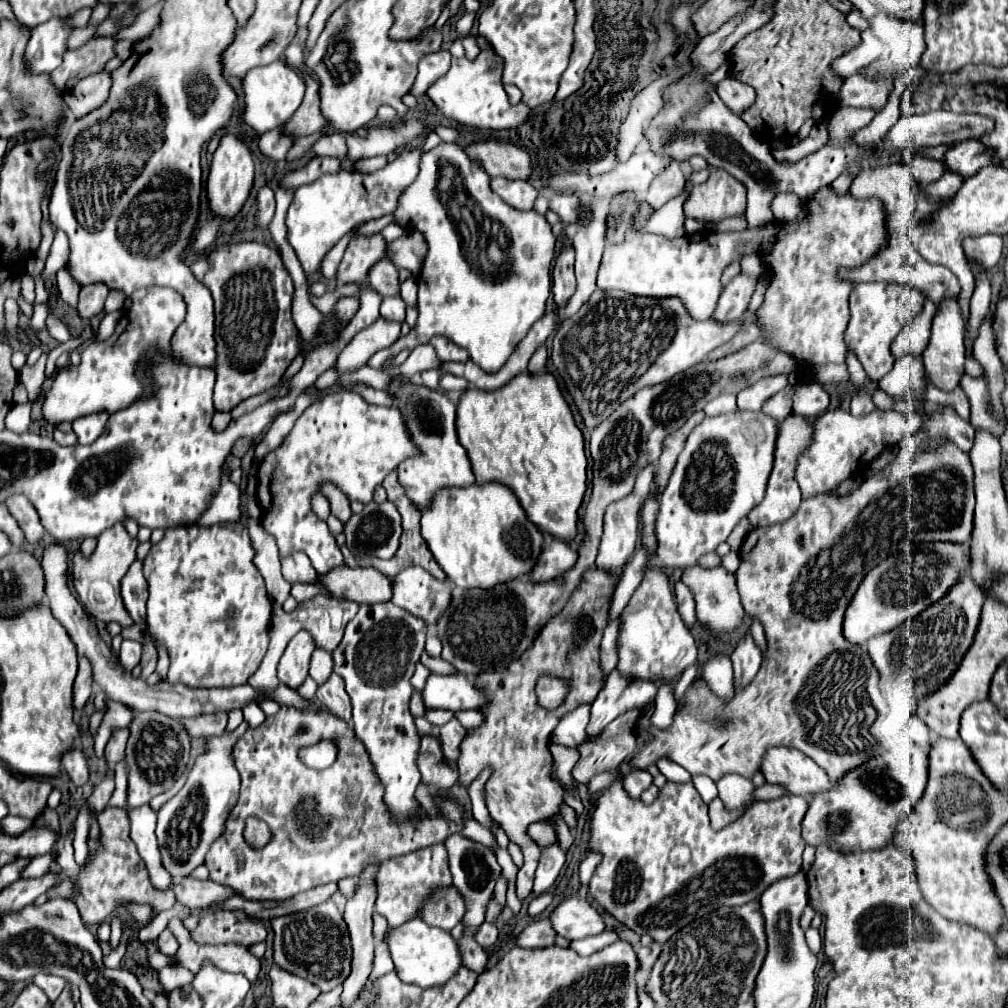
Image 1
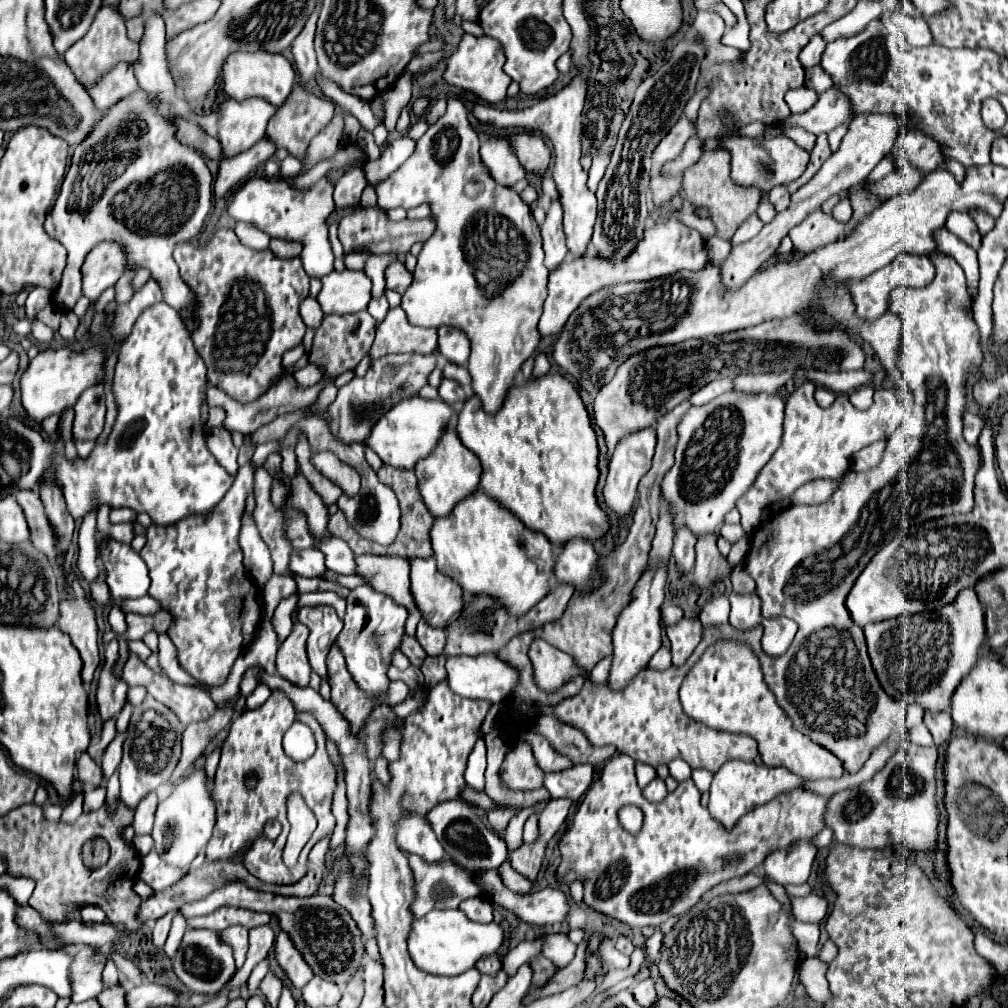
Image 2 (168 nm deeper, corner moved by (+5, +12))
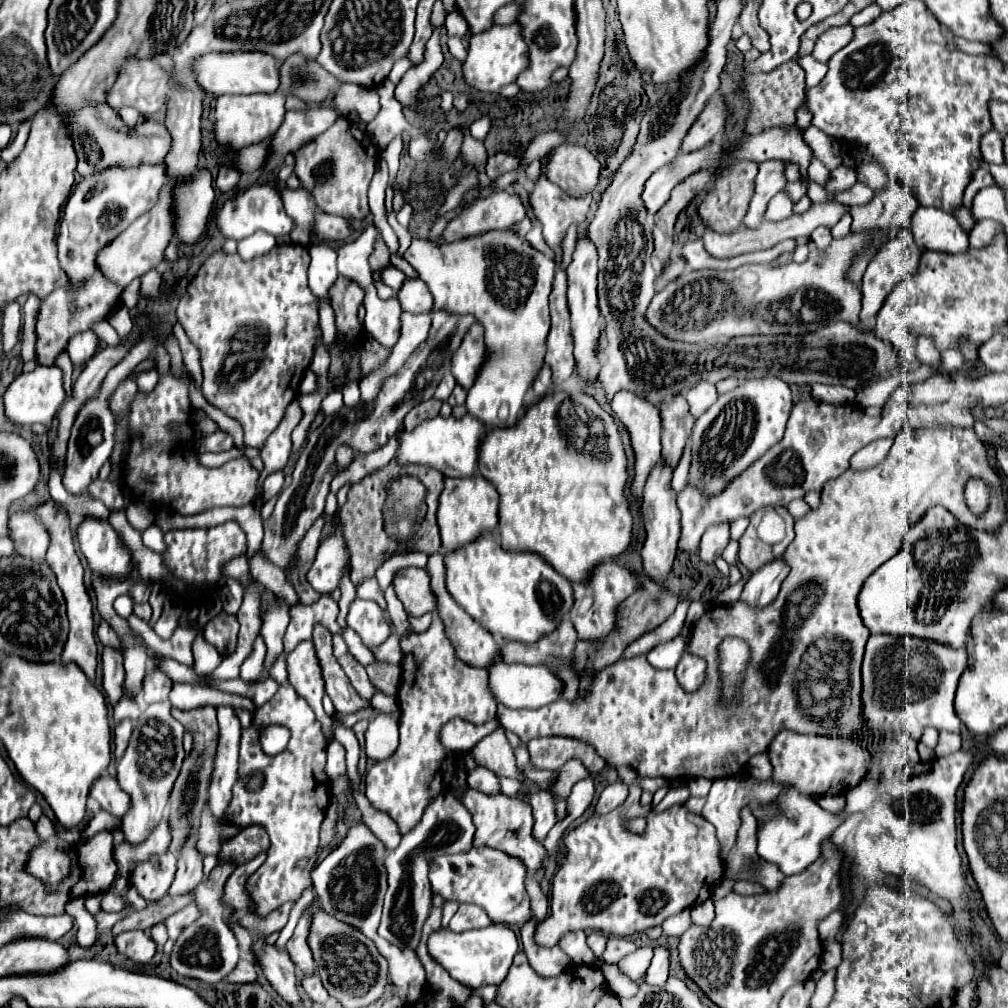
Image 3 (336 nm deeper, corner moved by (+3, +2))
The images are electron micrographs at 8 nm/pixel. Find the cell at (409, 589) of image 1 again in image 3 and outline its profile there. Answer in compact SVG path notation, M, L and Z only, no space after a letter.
M435 552L429 556L429 564L427 564L427 572L431 574L431 582L433 582L433 590L437 594L437 606L439 606L439 618L445 622L445 632L449 634L457 656L467 662L469 666L477 666L477 668L489 668L497 656L499 656L499 644L497 640L493 640L493 636L483 630L481 626L477 626L477 622L473 622L473 618L469 618L469 614L465 614L465 610L461 610L461 606L457 606L453 602L453 598L449 596L447 588L445 588L445 562L443 562L443 552Z

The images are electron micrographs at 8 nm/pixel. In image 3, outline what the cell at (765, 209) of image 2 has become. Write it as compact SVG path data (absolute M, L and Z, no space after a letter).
M779 192L771 198L769 206L767 206L767 212L765 212L765 218L767 220L783 220L783 218L789 218L793 214L793 200L789 198L787 192Z

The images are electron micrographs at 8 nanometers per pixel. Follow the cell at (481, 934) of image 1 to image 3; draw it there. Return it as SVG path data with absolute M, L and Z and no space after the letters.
M459 904L457 912L453 914L453 918L449 922L449 928L453 932L465 932L465 930L471 930L471 928L485 928L489 924L491 924L489 916L479 906Z

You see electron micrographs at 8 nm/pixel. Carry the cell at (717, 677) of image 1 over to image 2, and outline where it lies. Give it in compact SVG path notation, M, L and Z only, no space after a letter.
M725 594L707 602L699 614L703 628L719 628L727 624L727 618L729 618L729 598Z

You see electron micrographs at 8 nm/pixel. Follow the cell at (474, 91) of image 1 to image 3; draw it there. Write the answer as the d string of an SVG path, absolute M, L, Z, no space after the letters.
M519 22L493 26L493 30L473 36L469 40L467 52L469 52L469 56L463 64L465 82L483 92L499 92L501 86L515 82L517 76L529 66L529 48L523 40Z

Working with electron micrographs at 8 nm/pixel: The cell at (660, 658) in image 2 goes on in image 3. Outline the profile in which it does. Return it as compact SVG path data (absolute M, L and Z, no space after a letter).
M679 634L673 640L667 642L659 642L649 654L647 654L647 662L655 668L655 670L675 670L681 656L685 650L685 638Z

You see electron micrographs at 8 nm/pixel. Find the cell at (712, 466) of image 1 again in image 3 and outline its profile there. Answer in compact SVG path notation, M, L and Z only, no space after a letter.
M775 376L743 380L735 390L721 394L695 422L689 484L701 486L707 494L723 490L729 478L747 470L751 462L761 458L761 454L773 446L773 442L781 440L791 408L791 386Z

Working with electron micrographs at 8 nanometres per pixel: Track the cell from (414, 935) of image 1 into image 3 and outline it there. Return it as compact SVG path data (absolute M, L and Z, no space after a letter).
M491 924L487 928L479 930L465 930L461 934L455 934L451 930L441 928L439 932L431 934L429 938L429 952L445 970L463 986L469 988L481 988L487 984L501 984L507 976L509 966L513 964L513 958L519 950L517 936L511 928L505 924Z

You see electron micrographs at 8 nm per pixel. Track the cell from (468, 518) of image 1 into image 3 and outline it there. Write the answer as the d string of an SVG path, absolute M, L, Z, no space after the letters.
M483 534L471 546L445 554L445 566L447 590L453 600L497 640L533 644L569 618L573 606L571 584L547 562L541 562L537 554L503 550L497 534Z

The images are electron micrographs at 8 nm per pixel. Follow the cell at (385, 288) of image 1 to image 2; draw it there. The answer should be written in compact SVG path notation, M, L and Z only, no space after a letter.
M393 260L387 268L385 268L385 280L387 280L387 290L395 290L399 294L403 294L407 290L407 286L411 284L411 274L405 270L405 266L399 260Z

